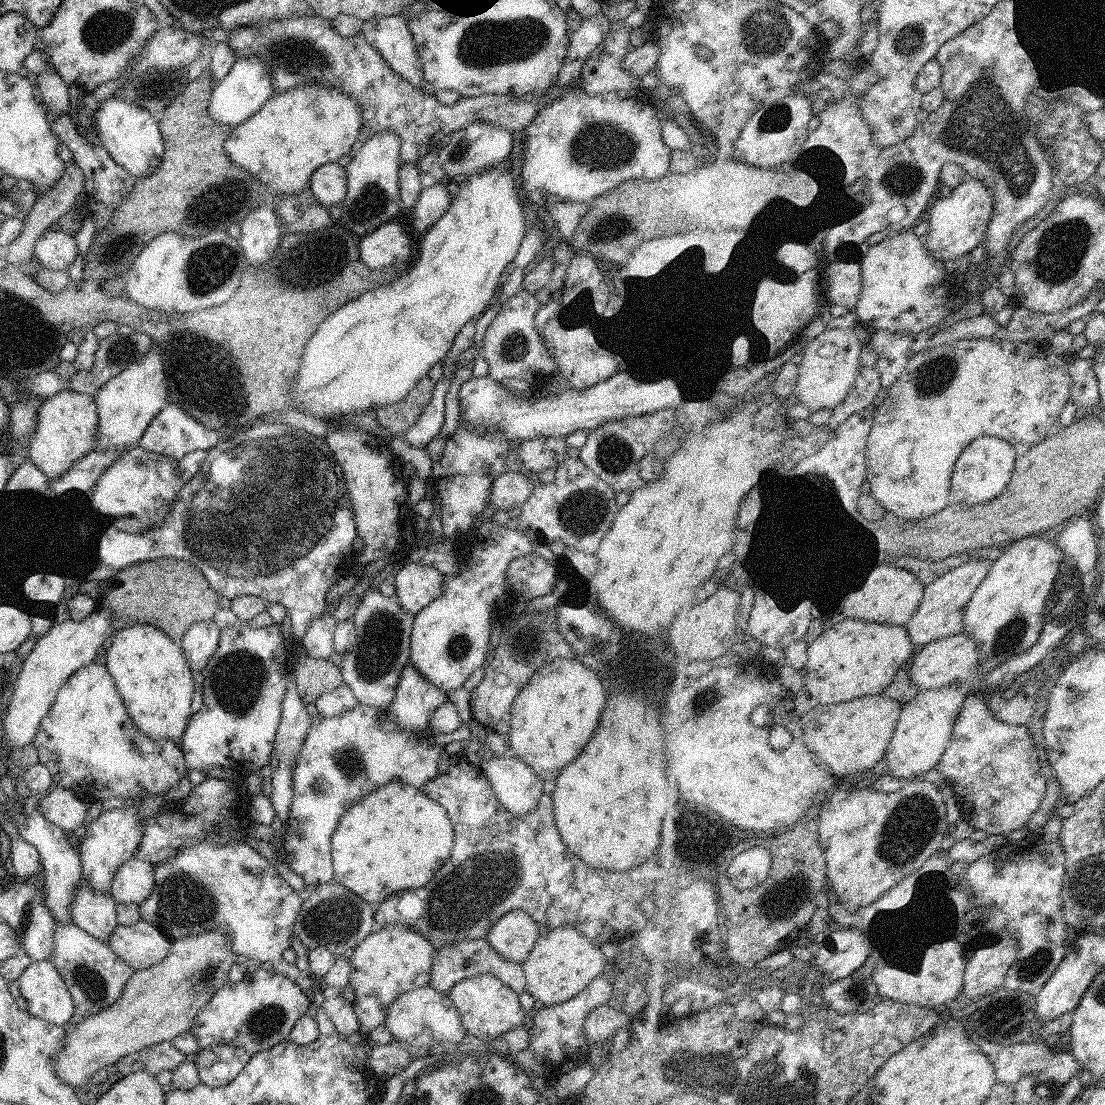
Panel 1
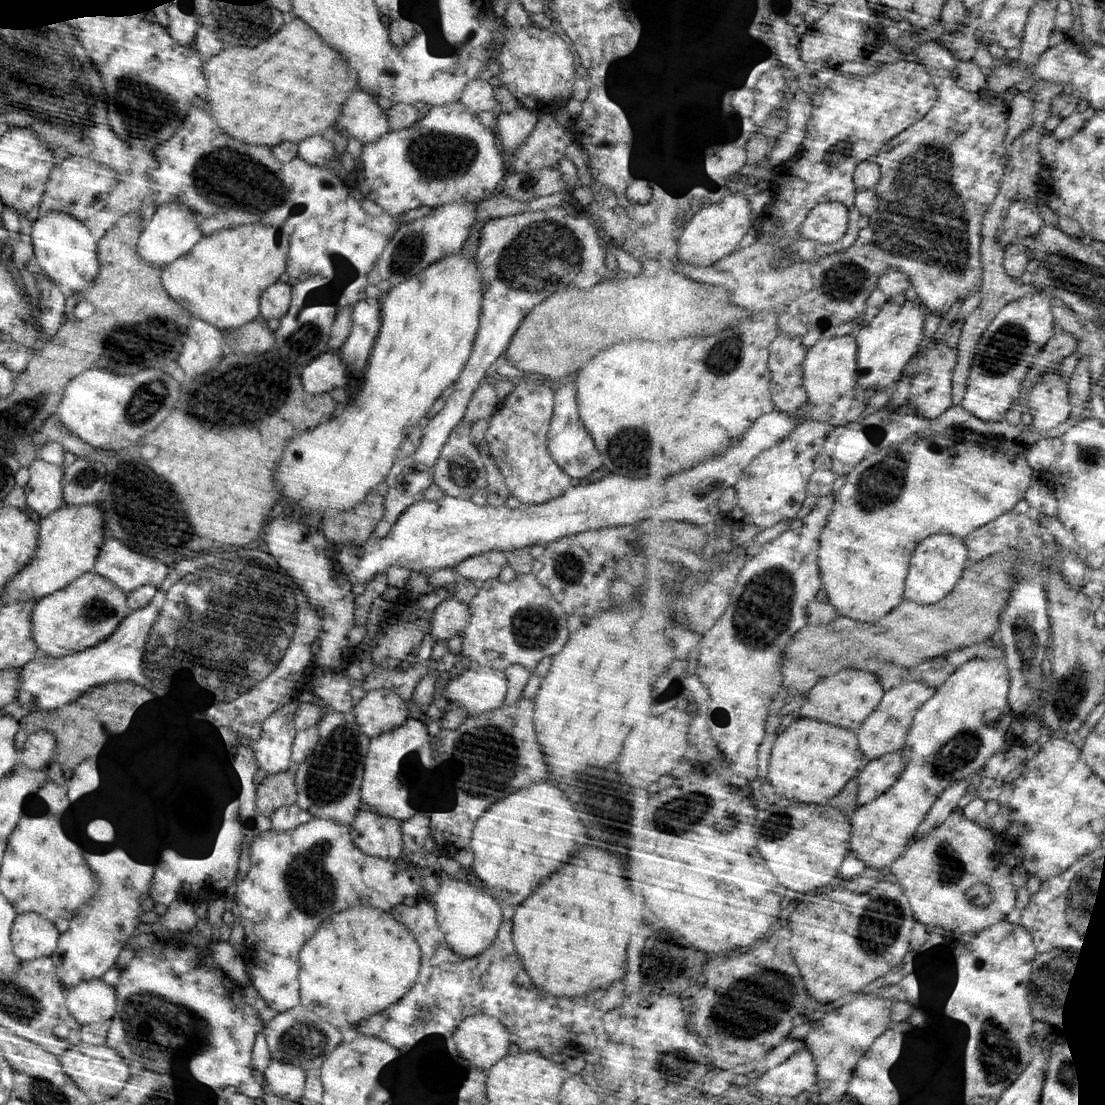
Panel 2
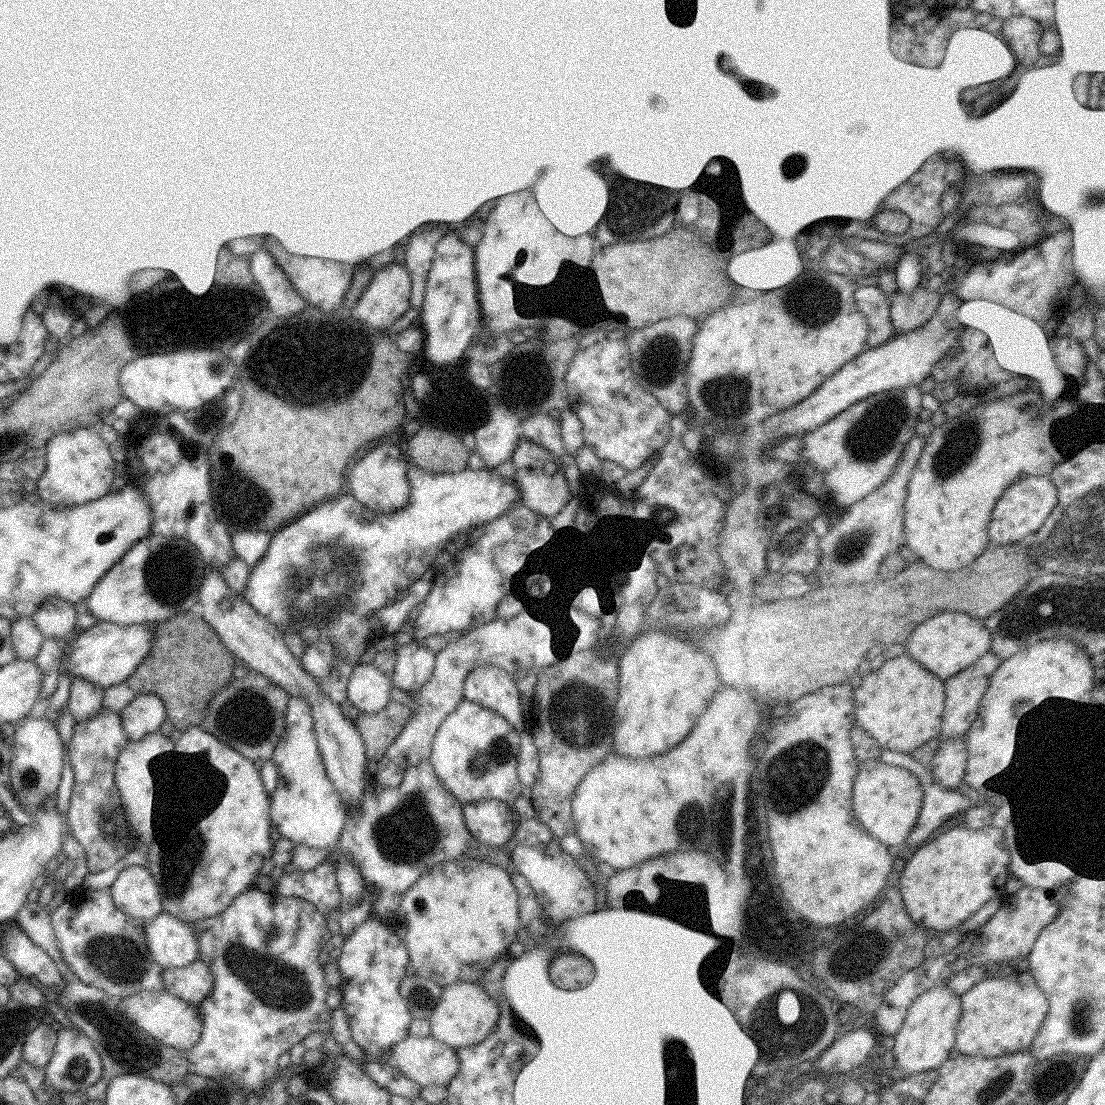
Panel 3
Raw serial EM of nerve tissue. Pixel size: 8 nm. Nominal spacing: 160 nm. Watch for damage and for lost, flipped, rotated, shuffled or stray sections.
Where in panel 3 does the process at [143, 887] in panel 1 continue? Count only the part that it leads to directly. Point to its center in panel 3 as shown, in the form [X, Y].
[171, 943]

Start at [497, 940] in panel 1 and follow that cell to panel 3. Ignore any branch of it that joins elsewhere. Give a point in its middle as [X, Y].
[576, 978]

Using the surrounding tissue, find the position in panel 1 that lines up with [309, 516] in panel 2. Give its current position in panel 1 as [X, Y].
[357, 396]

